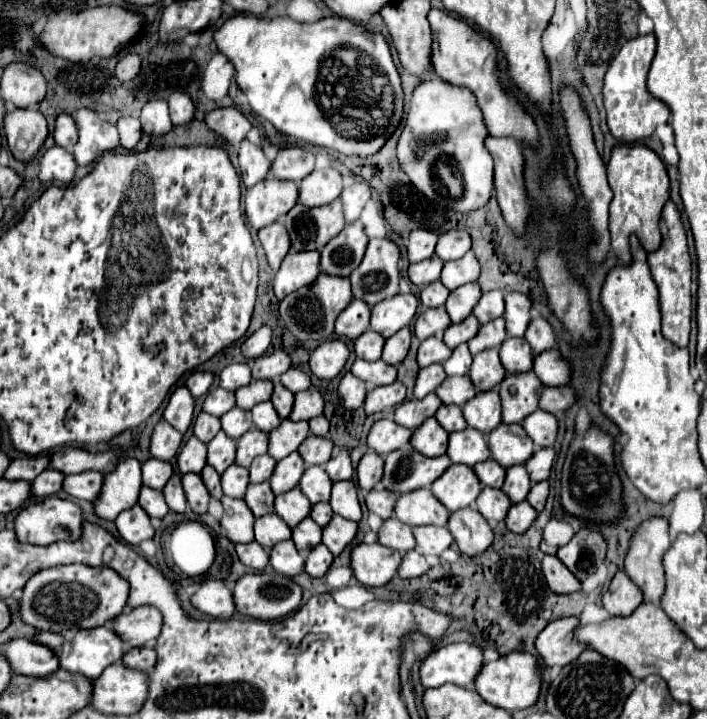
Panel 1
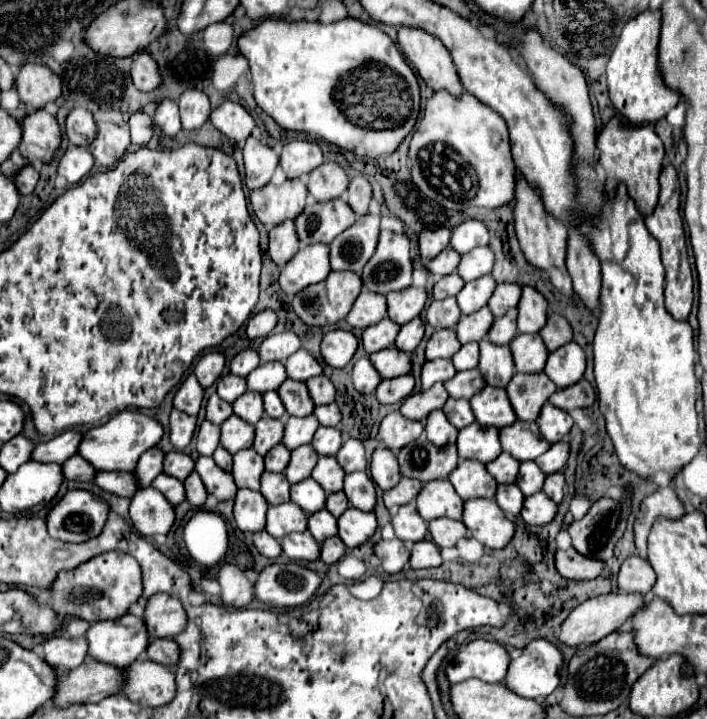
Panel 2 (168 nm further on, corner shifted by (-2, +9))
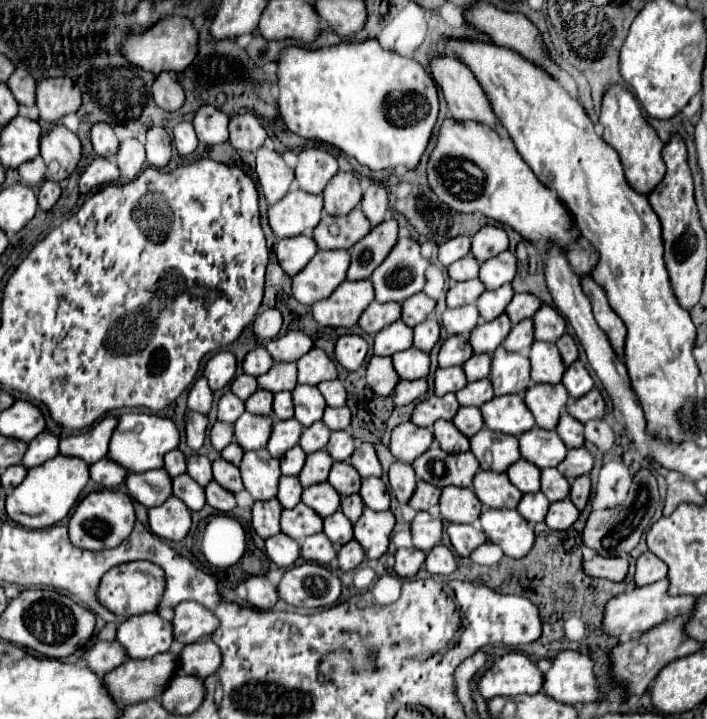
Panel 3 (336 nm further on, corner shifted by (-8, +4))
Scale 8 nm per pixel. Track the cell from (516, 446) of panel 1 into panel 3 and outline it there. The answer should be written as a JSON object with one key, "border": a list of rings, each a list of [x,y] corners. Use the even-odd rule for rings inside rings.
{"border":[[[533,427],[519,437],[519,451],[523,459],[535,463],[539,469],[545,469],[557,467],[565,459],[567,447],[555,431]]]}

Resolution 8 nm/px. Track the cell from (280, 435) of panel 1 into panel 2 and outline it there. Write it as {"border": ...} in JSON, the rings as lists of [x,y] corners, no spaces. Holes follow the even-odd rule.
{"border":[[[313,414],[307,416],[307,418],[289,418],[287,426],[285,426],[283,444],[289,450],[295,450],[295,448],[299,448],[303,444],[311,444],[317,426],[319,426],[319,422],[317,422],[317,418]]]}

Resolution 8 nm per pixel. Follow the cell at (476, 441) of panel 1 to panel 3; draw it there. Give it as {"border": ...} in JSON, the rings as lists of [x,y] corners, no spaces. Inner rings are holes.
{"border":[[[487,427],[471,437],[471,453],[479,461],[481,469],[497,473],[507,471],[507,467],[521,457],[517,437],[489,431]]]}

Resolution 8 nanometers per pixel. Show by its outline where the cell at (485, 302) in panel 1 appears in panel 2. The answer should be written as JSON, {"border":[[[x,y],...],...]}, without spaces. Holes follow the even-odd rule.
{"border":[[[497,284],[489,308],[493,310],[495,318],[501,318],[509,308],[517,306],[521,300],[521,286],[519,284]]]}

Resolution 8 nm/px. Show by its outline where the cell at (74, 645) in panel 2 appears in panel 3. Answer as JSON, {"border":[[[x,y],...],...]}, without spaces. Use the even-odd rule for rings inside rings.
{"border":[[[97,641],[95,645],[83,649],[83,653],[81,653],[81,661],[97,677],[103,677],[105,673],[109,673],[111,669],[121,665],[125,659],[127,659],[125,651],[117,641]]]}

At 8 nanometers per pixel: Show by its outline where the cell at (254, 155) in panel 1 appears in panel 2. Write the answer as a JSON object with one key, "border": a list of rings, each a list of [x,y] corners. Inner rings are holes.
{"border":[[[249,136],[243,146],[243,158],[245,158],[245,186],[249,190],[267,186],[279,164],[279,156],[269,146]]]}

